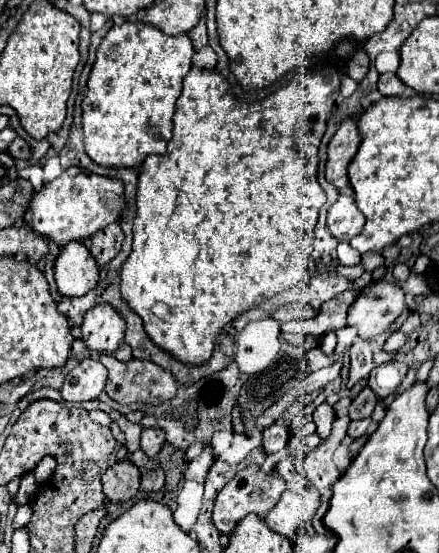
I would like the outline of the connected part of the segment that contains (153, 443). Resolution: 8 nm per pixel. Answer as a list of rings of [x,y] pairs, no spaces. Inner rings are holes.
[[[143,428],[141,432],[141,450],[147,456],[157,456],[165,442],[165,432],[161,428]]]

